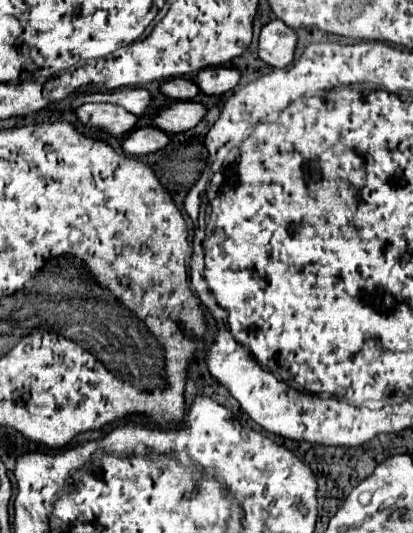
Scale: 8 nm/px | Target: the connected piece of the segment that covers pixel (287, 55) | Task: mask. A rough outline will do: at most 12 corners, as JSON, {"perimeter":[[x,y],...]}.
{"perimeter":[[280,19],[262,27],[258,57],[270,67],[294,59],[296,31]]}

